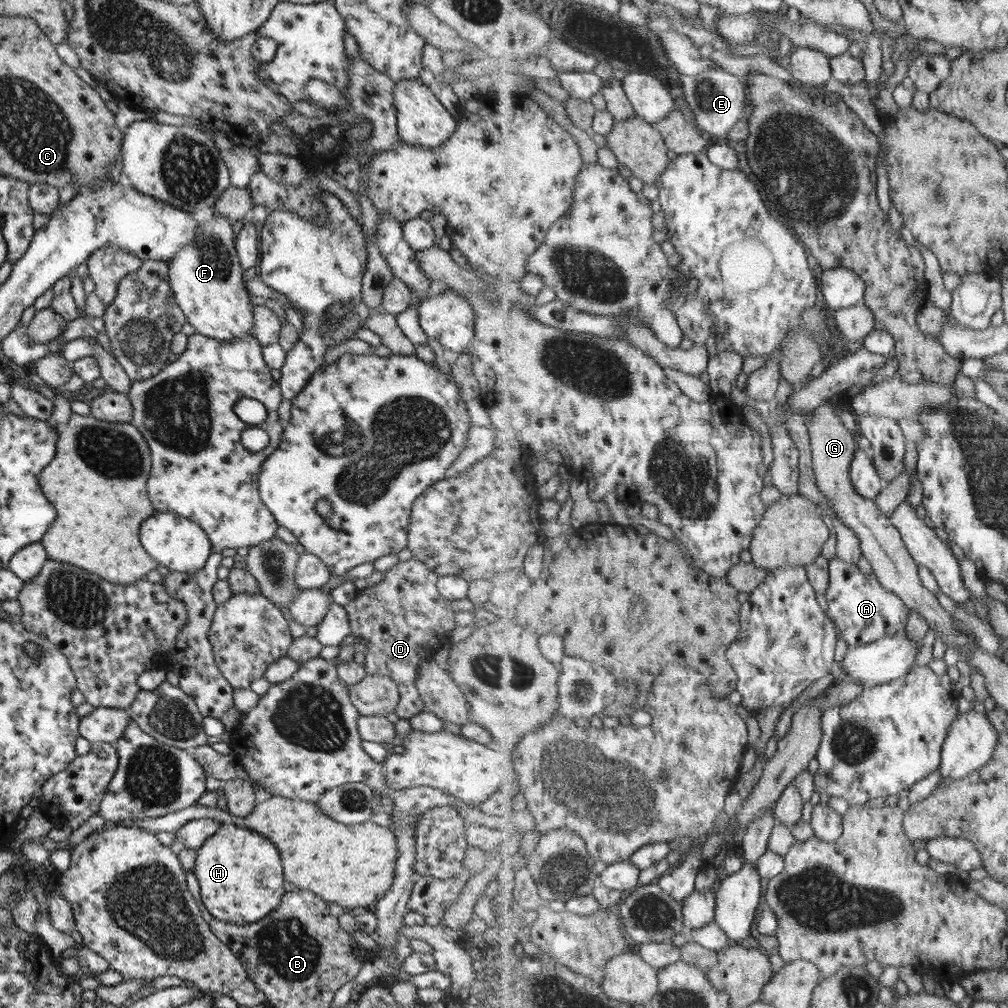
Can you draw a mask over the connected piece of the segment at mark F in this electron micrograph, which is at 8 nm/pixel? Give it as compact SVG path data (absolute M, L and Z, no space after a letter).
M212 214L205 223L199 223L195 231L195 239L191 245L181 248L168 262L168 281L177 307L181 310L186 323L194 328L197 334L215 340L231 340L252 334L253 314L248 299L248 292L241 279L242 268L234 248L234 235L229 219Z

